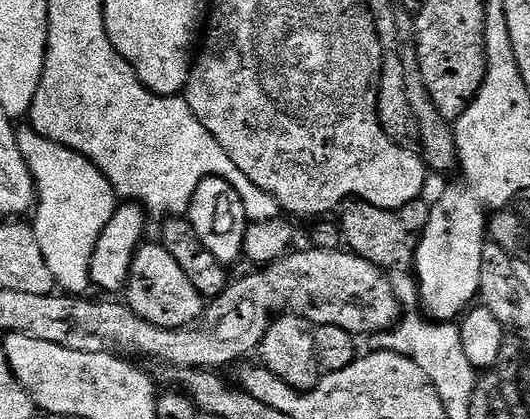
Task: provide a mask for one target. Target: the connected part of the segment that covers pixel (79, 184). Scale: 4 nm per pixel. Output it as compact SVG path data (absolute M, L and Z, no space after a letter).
M34 130L17 131L17 146L21 146L21 154L29 166L35 179L37 203L33 209L33 227L37 234L37 242L41 242L41 254L45 254L45 262L49 262L49 270L53 270L56 285L67 294L83 294L86 288L92 287L91 259L97 246L97 238L101 238L101 230L109 226L109 218L113 218L117 207L117 197L109 178L89 162L81 154L50 140Z

